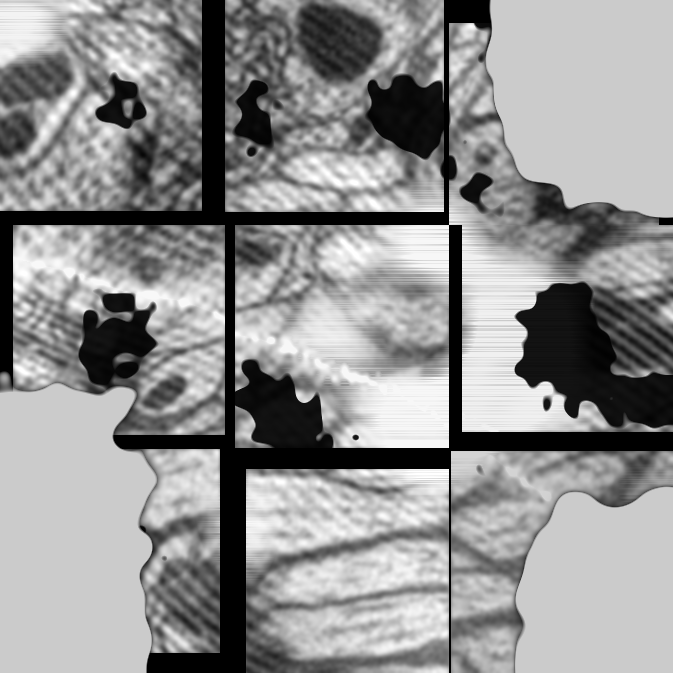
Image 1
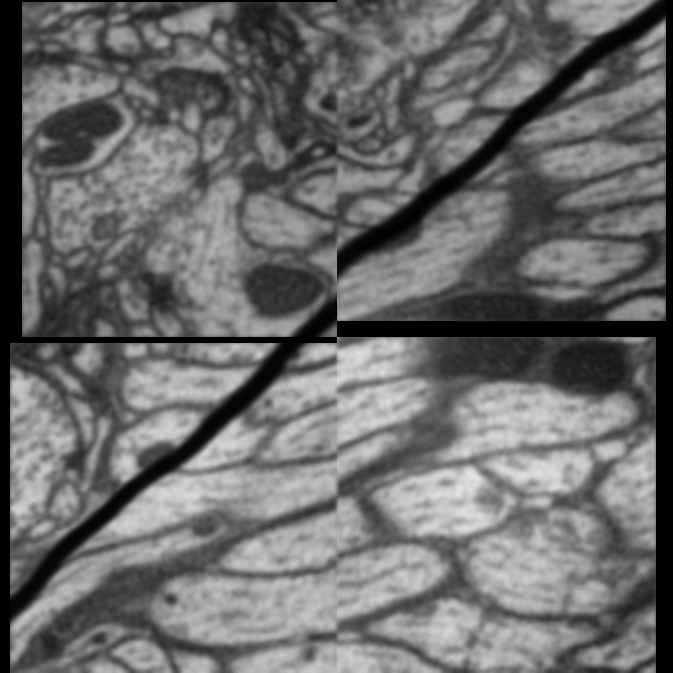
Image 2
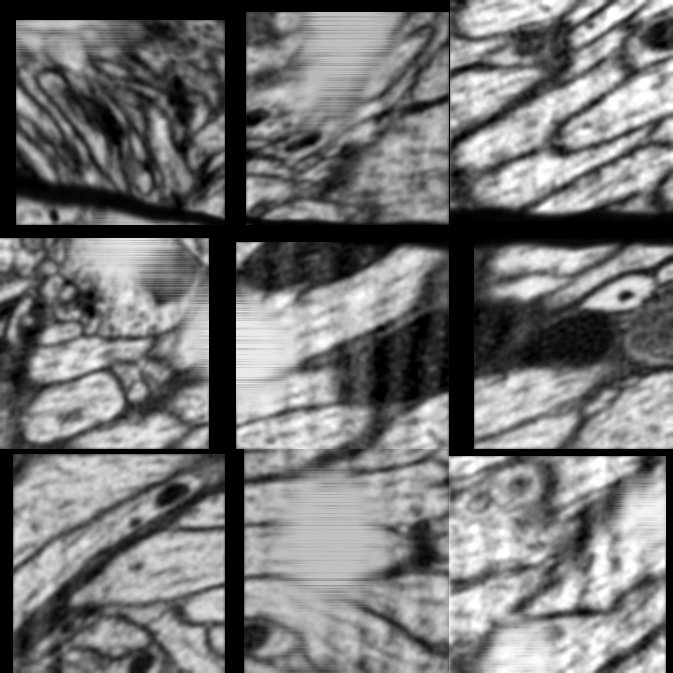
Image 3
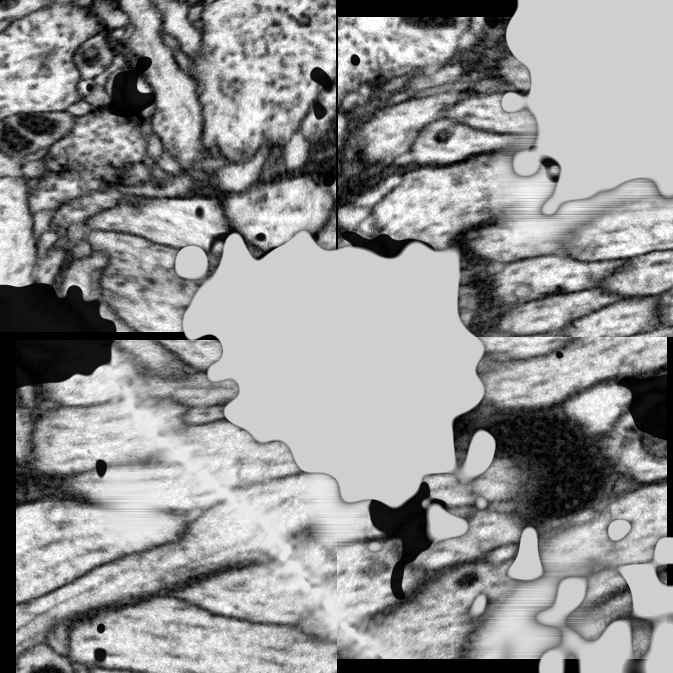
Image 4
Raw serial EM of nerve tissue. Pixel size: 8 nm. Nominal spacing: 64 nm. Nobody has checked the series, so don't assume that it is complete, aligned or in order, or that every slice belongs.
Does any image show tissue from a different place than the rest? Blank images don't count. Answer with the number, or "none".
none

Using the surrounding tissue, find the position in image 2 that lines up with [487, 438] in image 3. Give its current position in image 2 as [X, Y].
[515, 446]

